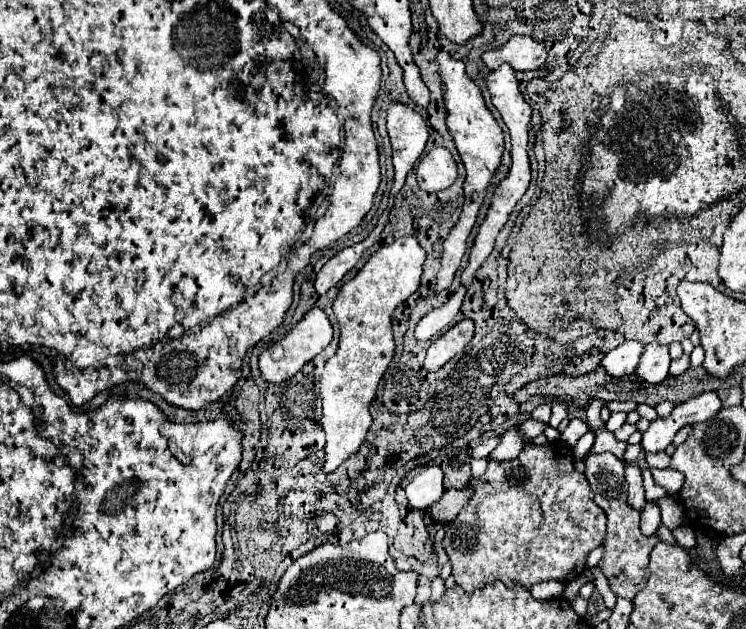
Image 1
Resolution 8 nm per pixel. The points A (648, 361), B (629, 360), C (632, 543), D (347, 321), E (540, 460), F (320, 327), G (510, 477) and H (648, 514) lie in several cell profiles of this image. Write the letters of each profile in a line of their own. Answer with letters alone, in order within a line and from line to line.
A
B
C
D
E G
F
H

